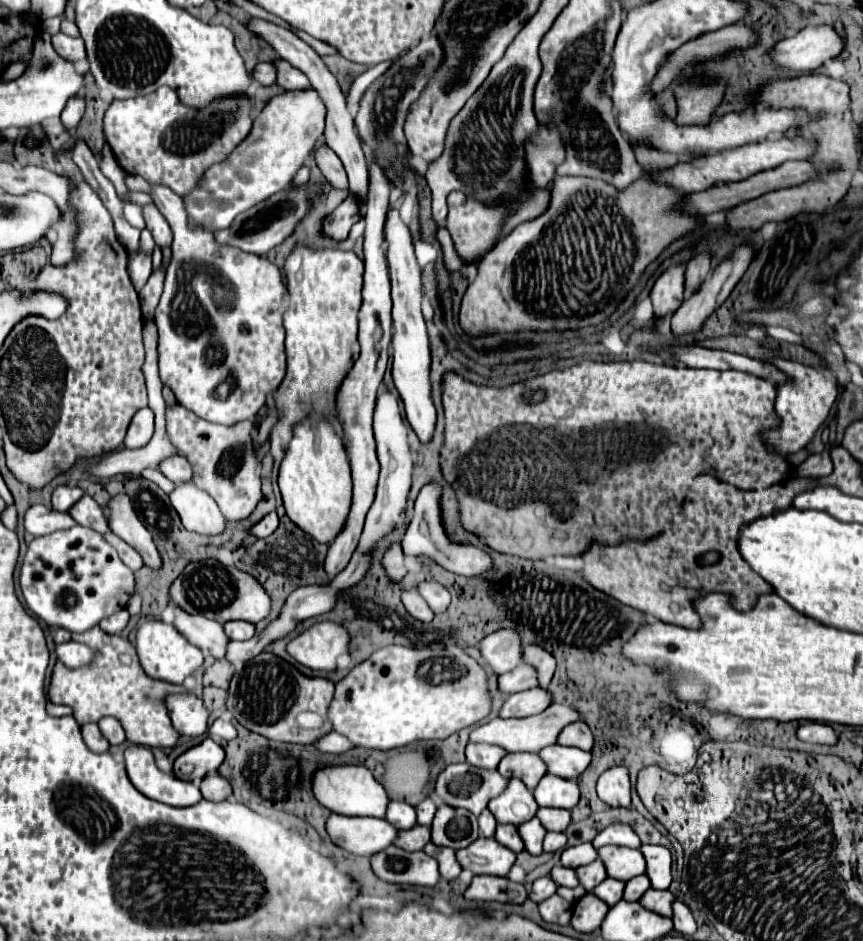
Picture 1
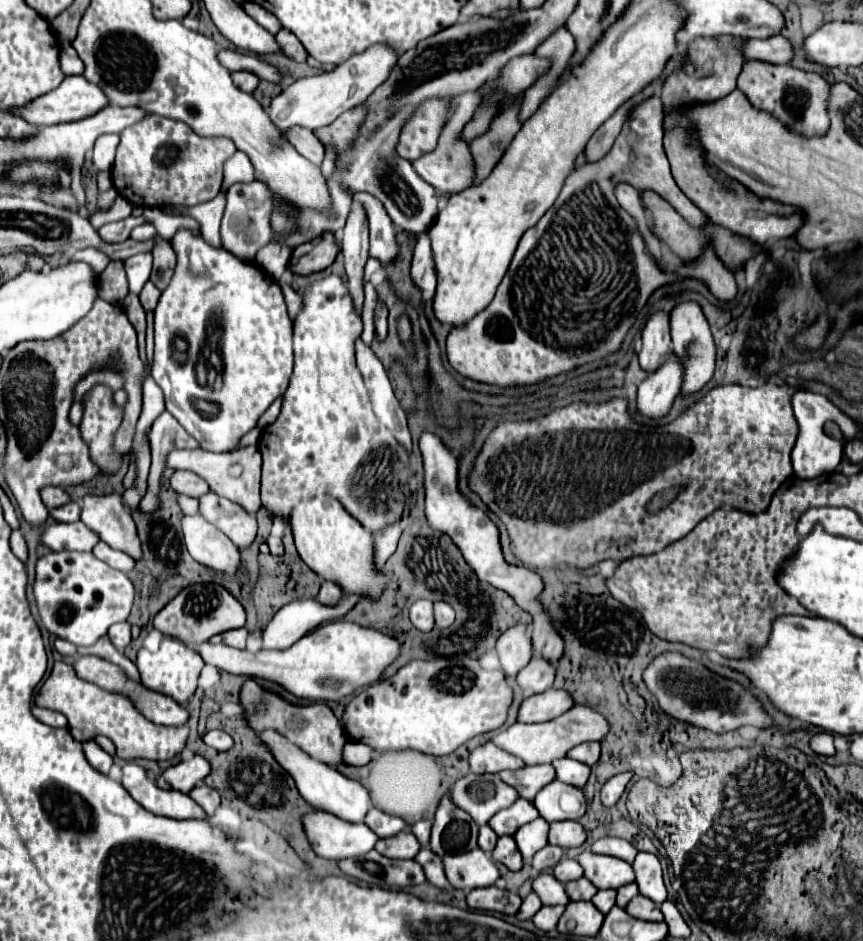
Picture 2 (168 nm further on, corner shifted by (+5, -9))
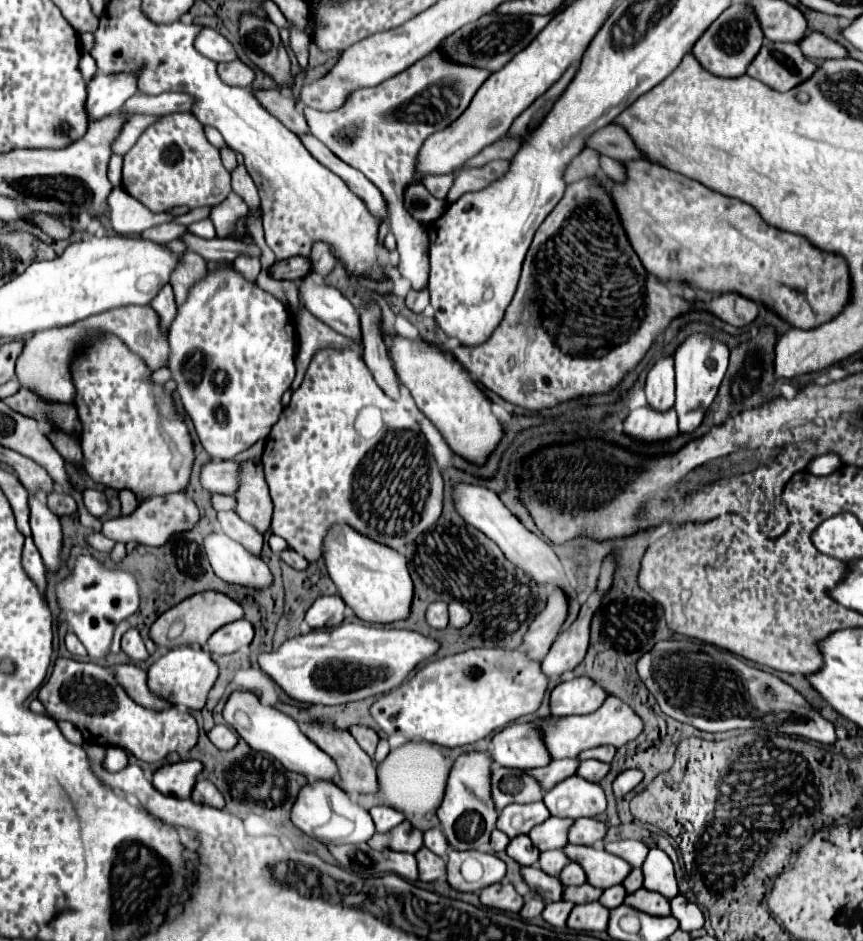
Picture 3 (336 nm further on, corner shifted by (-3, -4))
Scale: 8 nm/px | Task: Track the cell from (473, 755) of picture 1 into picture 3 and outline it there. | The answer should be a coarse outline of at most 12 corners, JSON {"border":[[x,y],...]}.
{"border":[[510,723],[494,735],[494,763],[534,769],[550,763],[540,727]]}

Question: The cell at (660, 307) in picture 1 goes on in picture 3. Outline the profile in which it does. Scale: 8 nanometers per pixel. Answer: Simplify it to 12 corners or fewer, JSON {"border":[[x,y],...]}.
{"border":[[674,359],[658,361],[646,379],[656,411],[674,405]]}

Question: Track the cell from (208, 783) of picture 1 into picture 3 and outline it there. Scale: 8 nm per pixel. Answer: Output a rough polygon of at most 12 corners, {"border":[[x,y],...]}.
{"border":[[196,781],[192,799],[224,809],[224,797],[212,781]]}

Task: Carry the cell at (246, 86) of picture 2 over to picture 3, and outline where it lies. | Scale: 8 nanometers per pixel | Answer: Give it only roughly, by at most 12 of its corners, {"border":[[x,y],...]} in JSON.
{"border":[[240,59],[218,63],[226,85],[248,87],[254,71]]}

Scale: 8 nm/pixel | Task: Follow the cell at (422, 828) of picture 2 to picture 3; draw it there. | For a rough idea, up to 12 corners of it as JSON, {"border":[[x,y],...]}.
{"border":[[440,829],[424,833],[424,845],[446,859],[448,841]]}

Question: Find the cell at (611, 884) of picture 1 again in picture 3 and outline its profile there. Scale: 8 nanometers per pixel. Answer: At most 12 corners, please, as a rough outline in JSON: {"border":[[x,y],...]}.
{"border":[[622,885],[602,893],[600,901],[606,909],[622,905],[626,897]]}

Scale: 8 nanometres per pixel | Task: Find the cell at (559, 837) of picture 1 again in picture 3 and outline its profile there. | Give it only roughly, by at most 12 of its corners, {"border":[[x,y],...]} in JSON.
{"border":[[562,849],[544,851],[540,869],[558,877],[568,857]]}

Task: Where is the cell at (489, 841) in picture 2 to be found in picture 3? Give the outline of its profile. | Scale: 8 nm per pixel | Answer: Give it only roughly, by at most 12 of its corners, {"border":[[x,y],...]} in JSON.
{"border":[[498,829],[492,831],[492,849],[504,851],[510,843],[510,837]]}

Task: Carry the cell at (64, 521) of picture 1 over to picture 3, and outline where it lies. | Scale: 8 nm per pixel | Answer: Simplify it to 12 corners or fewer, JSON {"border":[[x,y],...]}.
{"border":[[184,493],[152,497],[108,519],[112,541],[160,547],[200,523]]}

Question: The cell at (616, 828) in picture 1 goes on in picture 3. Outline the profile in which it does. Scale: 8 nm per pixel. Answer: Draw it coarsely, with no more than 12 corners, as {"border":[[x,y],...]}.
{"border":[[640,841],[604,843],[632,867],[642,867],[648,847]]}

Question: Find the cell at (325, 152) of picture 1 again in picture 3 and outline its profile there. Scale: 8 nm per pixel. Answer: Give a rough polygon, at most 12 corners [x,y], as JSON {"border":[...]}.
{"border":[[278,89],[252,93],[292,133],[308,133],[294,99]]}

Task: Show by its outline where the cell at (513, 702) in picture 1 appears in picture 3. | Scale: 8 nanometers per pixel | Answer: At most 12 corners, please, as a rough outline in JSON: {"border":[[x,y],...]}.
{"border":[[588,677],[554,687],[556,717],[588,715],[608,693]]}

